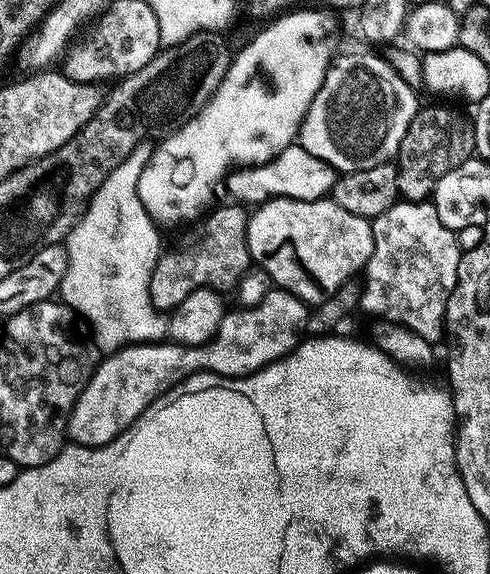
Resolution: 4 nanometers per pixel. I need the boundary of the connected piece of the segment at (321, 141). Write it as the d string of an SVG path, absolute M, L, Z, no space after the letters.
M338 54L303 117L296 142L338 173L375 169L375 165L396 160L407 125L419 109L417 96L380 54Z

